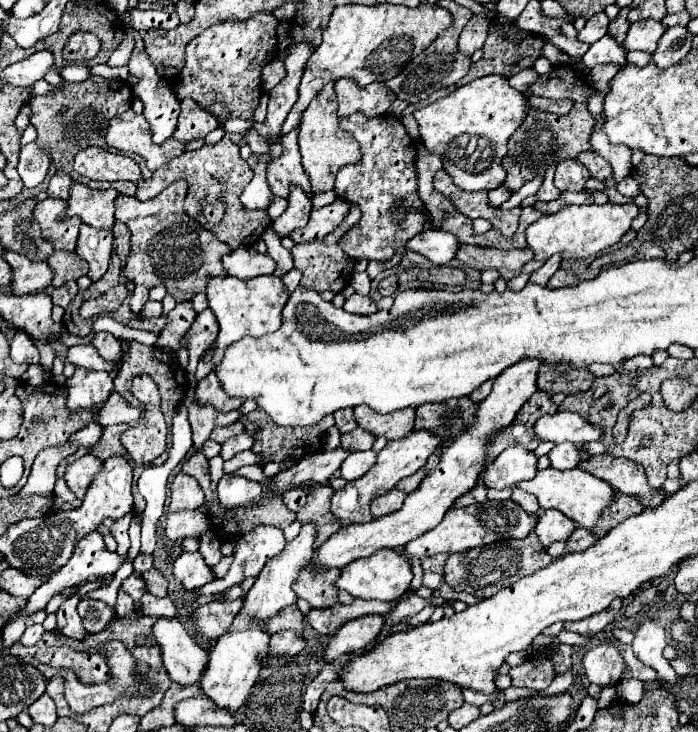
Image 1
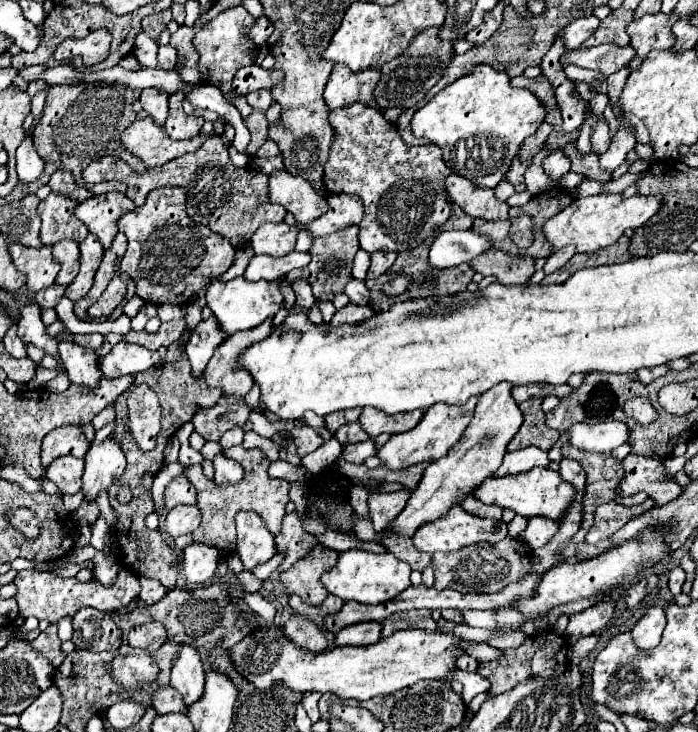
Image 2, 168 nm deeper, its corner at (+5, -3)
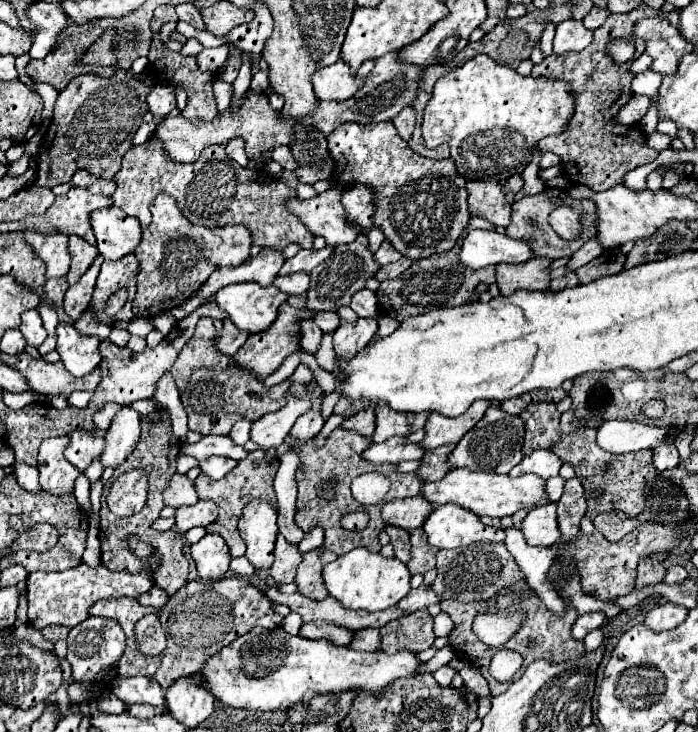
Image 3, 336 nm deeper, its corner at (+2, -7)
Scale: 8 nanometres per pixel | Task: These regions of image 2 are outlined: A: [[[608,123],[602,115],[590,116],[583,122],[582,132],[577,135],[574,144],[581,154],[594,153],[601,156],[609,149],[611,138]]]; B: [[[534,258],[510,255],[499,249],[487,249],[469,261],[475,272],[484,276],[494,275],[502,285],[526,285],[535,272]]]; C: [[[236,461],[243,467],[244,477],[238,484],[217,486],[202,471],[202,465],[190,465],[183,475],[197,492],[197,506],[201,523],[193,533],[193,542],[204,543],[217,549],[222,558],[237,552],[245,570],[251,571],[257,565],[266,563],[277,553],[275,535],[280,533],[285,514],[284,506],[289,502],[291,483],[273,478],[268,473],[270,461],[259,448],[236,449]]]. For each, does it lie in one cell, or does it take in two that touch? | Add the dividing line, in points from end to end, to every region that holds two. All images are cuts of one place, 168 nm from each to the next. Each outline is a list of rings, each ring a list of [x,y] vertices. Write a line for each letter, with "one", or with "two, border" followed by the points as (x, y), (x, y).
A: two, border (597, 117), (590, 129), (589, 141), (591, 151)
B: one
C: two, border (274, 536), (255, 512), (252, 510), (241, 510), (234, 517), (236, 530), (235, 551)

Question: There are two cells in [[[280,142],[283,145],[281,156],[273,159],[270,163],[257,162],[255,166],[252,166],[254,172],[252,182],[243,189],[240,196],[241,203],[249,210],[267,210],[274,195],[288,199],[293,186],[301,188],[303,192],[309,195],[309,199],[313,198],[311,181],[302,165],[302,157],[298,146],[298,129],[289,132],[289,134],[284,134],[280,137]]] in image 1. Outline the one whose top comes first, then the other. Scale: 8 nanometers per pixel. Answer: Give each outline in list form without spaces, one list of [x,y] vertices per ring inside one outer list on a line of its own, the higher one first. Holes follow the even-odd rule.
[[[298,129],[280,137],[283,152],[277,159],[268,163],[266,180],[271,193],[288,199],[291,187],[298,186],[313,198],[311,181],[302,165],[302,157],[298,146]]]
[[[257,162],[255,166],[252,166],[254,176],[252,182],[243,189],[240,196],[240,201],[249,210],[267,210],[270,206],[270,202],[273,193],[271,193],[271,188],[267,184],[266,180],[266,168],[268,163]]]

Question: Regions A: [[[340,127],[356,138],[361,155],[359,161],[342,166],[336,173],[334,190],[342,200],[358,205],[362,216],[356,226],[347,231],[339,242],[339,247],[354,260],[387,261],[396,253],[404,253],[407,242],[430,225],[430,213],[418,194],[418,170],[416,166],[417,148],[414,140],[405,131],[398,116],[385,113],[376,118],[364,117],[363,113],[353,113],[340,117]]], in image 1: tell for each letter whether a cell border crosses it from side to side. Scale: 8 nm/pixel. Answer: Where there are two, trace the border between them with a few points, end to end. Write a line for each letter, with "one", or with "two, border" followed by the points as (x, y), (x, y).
A: one

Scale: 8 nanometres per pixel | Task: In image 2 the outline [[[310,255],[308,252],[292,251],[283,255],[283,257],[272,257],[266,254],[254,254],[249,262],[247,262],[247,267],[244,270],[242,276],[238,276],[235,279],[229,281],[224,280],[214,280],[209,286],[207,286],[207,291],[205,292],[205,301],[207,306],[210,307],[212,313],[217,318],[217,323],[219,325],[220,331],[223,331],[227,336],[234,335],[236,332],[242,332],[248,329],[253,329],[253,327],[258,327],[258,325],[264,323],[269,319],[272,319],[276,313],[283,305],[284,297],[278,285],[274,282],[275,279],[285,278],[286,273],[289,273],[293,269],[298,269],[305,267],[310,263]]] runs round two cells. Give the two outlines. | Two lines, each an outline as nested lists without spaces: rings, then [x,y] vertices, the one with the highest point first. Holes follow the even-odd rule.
[[[292,251],[283,257],[272,257],[266,254],[254,254],[244,270],[246,281],[258,282],[260,280],[274,282],[275,279],[285,278],[286,273],[293,269],[305,267],[310,263],[308,252]]]
[[[238,276],[229,281],[214,280],[205,292],[205,301],[217,318],[220,331],[227,336],[242,332],[272,319],[283,305],[284,297],[278,285],[273,282],[260,280],[258,282],[246,281]]]

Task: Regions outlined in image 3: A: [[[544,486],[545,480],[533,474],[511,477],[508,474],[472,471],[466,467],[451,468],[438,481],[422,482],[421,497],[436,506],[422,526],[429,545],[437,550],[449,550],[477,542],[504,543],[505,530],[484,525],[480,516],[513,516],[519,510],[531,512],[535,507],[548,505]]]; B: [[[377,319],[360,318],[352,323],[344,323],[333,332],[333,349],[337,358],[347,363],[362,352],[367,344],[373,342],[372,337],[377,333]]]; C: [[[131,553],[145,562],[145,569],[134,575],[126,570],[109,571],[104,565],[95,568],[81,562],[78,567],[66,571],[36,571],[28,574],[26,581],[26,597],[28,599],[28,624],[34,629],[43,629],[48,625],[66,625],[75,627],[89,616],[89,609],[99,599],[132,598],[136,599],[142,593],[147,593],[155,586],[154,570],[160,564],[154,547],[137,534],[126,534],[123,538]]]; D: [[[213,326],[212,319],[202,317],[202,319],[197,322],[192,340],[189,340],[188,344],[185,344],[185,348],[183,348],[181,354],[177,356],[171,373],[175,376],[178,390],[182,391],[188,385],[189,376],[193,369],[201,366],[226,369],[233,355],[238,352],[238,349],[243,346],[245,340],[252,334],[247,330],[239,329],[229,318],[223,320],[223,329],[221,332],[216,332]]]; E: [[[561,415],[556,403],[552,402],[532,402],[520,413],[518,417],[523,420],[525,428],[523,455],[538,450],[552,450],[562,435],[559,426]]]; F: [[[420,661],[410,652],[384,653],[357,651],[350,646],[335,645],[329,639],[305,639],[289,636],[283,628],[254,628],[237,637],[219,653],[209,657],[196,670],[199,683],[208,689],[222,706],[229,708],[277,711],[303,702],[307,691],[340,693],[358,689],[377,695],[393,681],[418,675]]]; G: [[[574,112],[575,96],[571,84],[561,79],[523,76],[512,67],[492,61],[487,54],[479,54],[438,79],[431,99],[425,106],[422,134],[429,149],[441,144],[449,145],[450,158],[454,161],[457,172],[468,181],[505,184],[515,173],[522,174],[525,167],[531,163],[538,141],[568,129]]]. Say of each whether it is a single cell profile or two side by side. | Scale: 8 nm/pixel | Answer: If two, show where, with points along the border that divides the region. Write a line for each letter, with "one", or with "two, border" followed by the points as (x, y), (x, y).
A: two, border (436, 506), (444, 502), (455, 502), (479, 516)
B: one
C: one
D: two, border (217, 332), (215, 335), (215, 346), (230, 359)
E: one
F: one
G: one

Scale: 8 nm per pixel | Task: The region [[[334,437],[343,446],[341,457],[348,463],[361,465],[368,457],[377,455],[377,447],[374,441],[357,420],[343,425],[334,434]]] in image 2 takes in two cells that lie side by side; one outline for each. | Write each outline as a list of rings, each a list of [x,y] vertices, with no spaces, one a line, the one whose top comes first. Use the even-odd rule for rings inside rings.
[[[356,420],[353,423],[343,425],[338,432],[334,434],[334,437],[338,439],[342,446],[354,443],[360,443],[363,441],[368,441],[370,435],[364,431],[360,423]]]
[[[371,438],[368,441],[343,446],[341,455],[342,459],[348,463],[361,465],[368,457],[377,455],[377,447]]]

